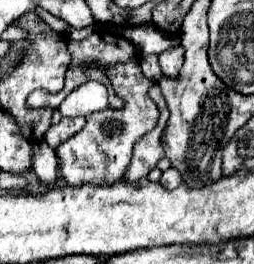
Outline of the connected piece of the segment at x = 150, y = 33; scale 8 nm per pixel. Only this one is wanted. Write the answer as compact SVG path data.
M147 24L133 28L129 26L123 36L131 40L141 54L161 54L163 50L181 44L180 38L167 38L159 30L155 30L155 26L147 26Z

